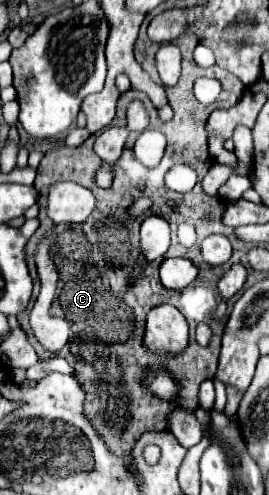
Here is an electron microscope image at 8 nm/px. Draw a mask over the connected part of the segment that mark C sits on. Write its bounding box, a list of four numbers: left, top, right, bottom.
[17,136,253,456]

